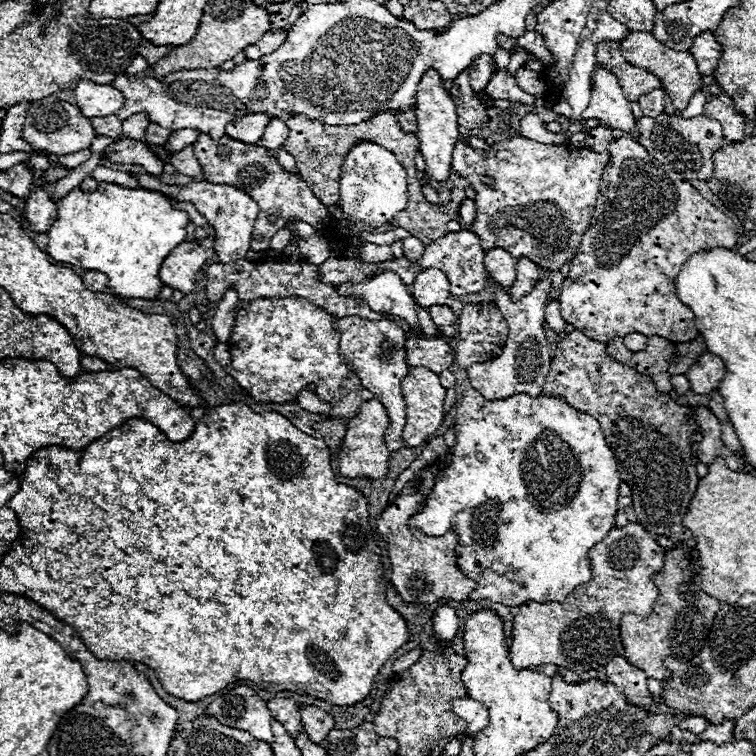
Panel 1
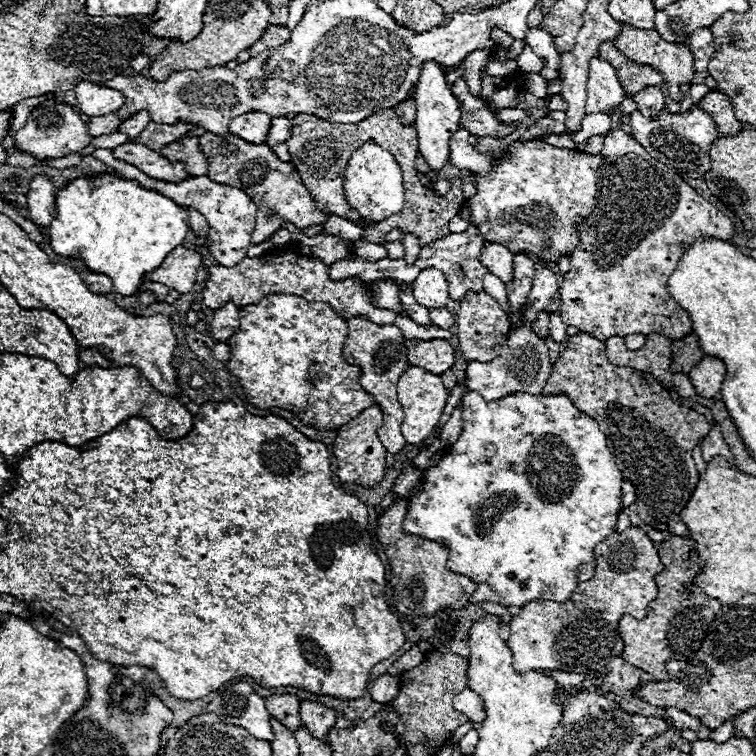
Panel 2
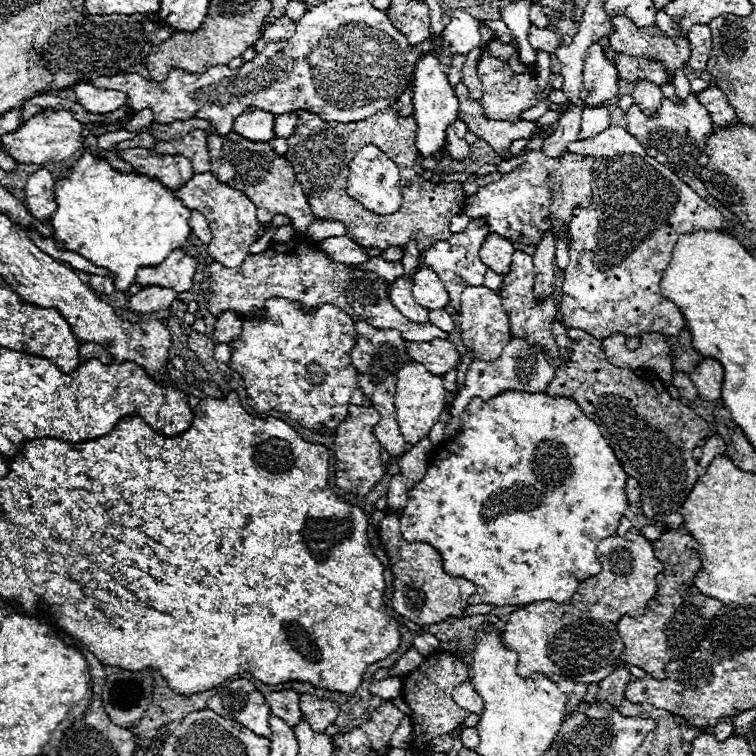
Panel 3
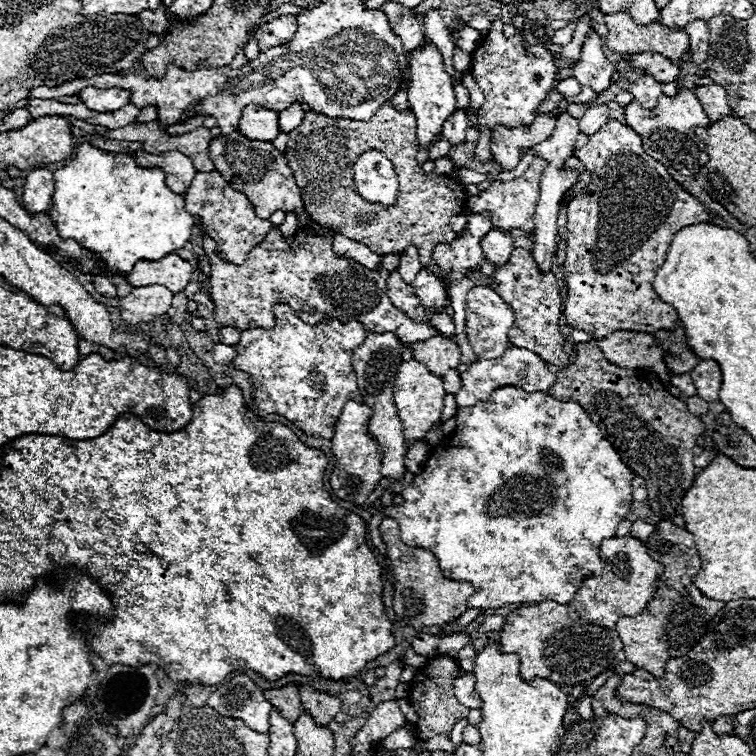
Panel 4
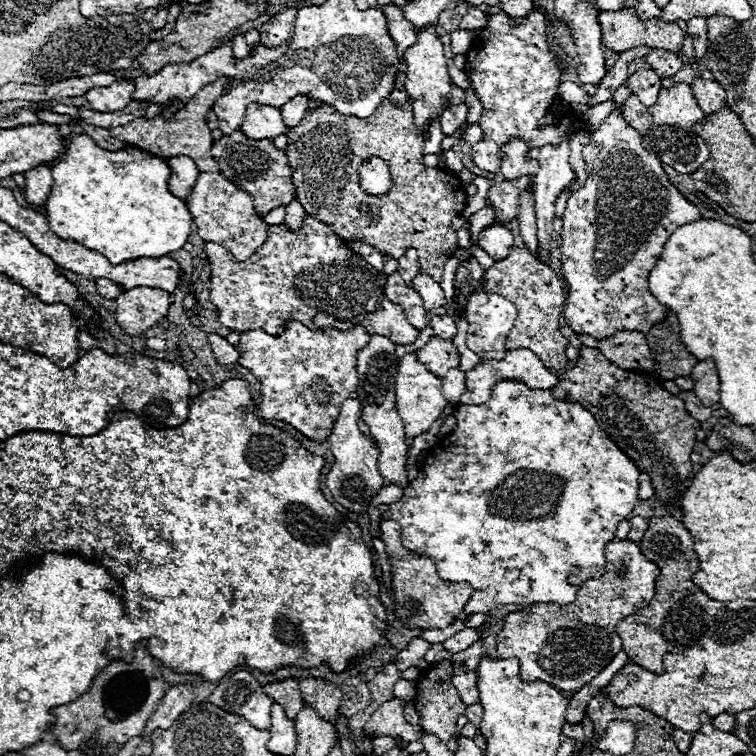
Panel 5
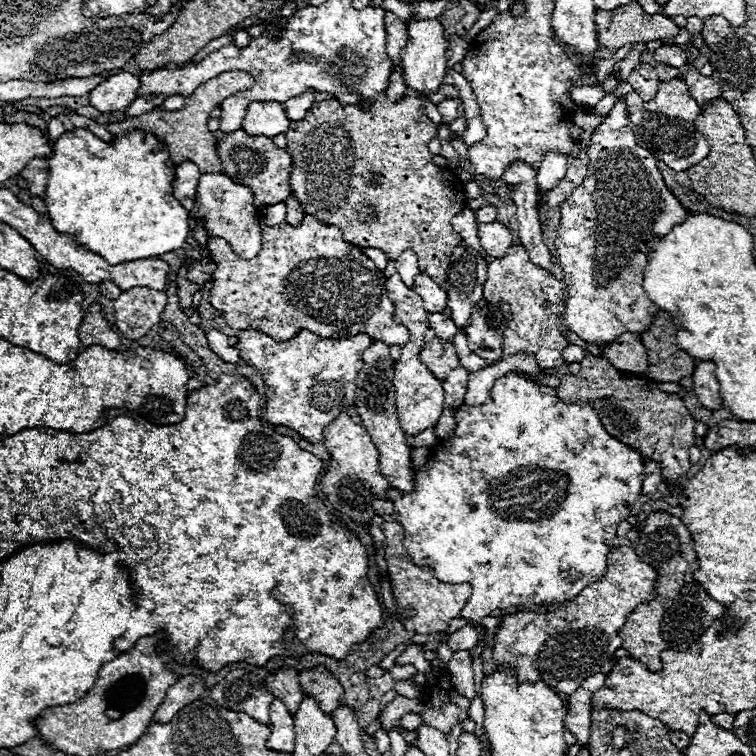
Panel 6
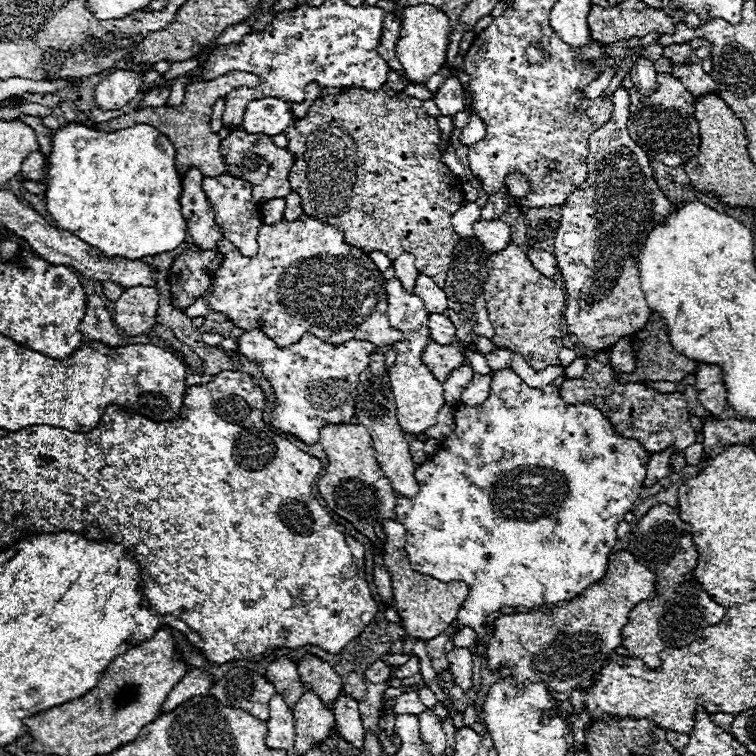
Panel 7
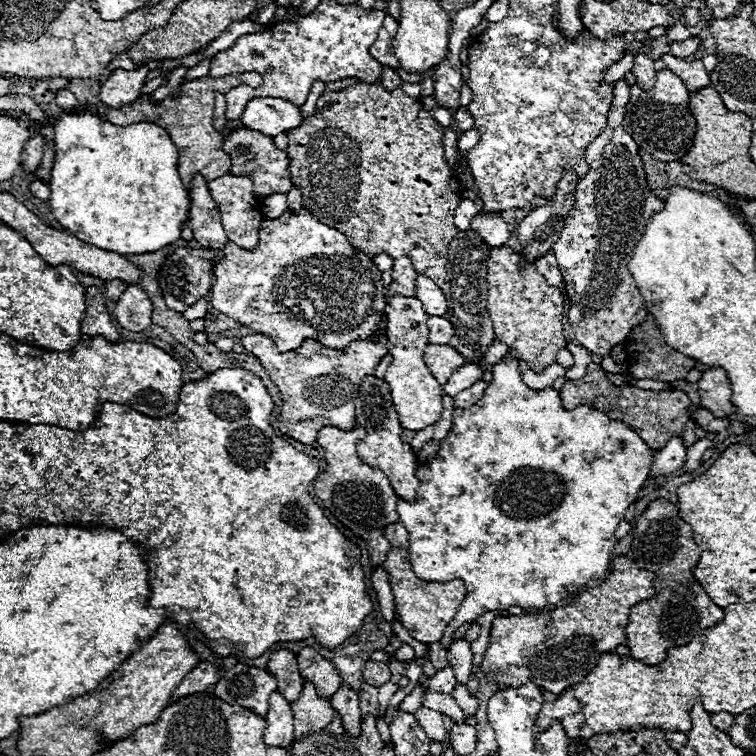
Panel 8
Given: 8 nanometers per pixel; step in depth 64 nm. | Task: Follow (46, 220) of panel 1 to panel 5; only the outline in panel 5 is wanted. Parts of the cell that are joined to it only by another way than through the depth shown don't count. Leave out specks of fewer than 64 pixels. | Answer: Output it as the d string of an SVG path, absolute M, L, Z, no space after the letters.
M40 164L40 166L24 172L24 178L26 178L26 188L24 188L26 202L44 204L50 194L50 188L52 188L50 168L46 164Z

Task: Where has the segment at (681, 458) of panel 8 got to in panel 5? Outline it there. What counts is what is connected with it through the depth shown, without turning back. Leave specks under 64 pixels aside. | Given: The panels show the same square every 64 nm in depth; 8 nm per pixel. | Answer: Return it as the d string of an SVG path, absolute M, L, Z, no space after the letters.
M642 472L642 476L640 476L640 500L644 500L644 498L650 498L652 494L654 494L654 490L652 490L652 478L650 478L650 474L648 472Z

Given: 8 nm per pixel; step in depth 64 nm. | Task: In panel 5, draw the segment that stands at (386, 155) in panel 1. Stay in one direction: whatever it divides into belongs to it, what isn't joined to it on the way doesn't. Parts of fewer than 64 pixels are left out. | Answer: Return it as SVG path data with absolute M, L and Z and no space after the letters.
M370 158L358 170L360 170L360 184L368 194L382 194L390 188L390 172L384 160Z

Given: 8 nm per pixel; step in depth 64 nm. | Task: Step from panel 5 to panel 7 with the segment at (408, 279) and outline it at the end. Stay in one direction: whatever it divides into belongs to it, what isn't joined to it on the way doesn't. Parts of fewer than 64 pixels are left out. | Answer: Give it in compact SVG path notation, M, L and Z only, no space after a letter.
M404 252L392 264L394 264L394 276L398 276L402 288L406 288L406 292L414 292L412 288L414 288L416 276L418 276L418 270L414 266L414 256Z

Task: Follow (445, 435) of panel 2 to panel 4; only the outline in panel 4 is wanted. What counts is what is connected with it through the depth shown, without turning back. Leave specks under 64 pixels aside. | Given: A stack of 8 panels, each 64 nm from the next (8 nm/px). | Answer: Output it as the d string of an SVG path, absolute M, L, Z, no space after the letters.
M508 346L504 356L498 360L478 360L470 366L466 374L462 374L462 390L456 396L458 408L462 406L474 406L476 402L486 402L494 388L504 386L504 384L514 384L524 388L526 392L538 392L538 390L548 390L556 380L556 374L548 370L548 364L534 352L528 352L526 348L514 348Z

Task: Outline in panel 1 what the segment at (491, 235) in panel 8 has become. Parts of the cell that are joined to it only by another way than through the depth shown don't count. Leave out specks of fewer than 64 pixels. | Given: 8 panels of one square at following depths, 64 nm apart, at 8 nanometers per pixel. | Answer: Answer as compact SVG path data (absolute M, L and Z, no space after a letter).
M492 248L484 254L484 266L490 276L494 276L502 286L510 288L516 280L516 258L504 248Z

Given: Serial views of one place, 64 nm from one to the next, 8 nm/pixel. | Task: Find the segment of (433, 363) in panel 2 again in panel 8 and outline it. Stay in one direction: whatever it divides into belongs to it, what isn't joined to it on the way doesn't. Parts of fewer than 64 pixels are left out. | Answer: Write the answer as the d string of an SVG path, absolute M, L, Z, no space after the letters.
M428 344L426 346L426 364L430 372L434 372L434 378L440 384L446 384L448 378L464 366L464 358L452 348L452 346L438 346L438 344Z

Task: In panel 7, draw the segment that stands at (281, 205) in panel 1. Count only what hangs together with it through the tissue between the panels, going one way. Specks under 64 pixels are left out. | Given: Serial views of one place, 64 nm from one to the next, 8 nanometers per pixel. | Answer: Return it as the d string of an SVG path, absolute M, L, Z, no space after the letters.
M242 128L232 130L220 144L220 152L228 162L228 174L248 180L254 188L254 202L268 202L270 198L284 198L292 192L288 174L294 158L286 148L278 148L270 136L250 134Z

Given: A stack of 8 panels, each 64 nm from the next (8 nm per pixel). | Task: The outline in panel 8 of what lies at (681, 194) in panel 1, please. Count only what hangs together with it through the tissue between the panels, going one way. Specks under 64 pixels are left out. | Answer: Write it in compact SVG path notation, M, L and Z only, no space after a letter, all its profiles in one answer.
M616 80L614 82L614 100L610 106L610 116L608 116L606 128L604 128L604 132L600 132L598 140L594 140L588 146L588 152L586 152L586 160L588 160L590 170L578 182L576 204L568 214L566 228L560 232L560 240L552 248L552 252L558 260L558 266L562 270L564 284L566 284L566 294L568 294L568 304L570 304L568 322L570 322L578 342L586 350L590 350L598 356L606 356L610 352L610 348L620 344L630 334L630 330L636 324L640 324L644 320L644 316L648 314L644 308L644 300L640 296L640 290L628 272L628 260L630 260L630 252L634 252L634 246L638 244L650 216L664 208L662 206L664 202L650 192L650 188L646 184L642 160L638 154L638 144L634 142L632 136L628 136L628 132L624 130L624 124L622 124L628 100L630 100L630 86L626 84L626 80Z

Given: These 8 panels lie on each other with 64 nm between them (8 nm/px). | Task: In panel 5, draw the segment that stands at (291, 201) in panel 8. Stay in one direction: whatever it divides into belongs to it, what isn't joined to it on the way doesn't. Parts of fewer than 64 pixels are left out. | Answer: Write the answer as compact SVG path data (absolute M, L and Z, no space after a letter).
M292 200L292 202L286 206L286 222L284 222L284 224L286 224L290 230L298 230L298 228L302 226L304 218L306 218L304 208L300 206L298 200Z

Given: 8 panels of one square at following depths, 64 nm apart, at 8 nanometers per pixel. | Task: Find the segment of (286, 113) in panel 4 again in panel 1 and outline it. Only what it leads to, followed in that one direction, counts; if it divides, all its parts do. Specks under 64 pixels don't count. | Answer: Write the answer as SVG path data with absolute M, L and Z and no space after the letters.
M272 118L270 124L266 126L264 136L260 138L258 146L264 146L268 150L276 150L276 148L280 148L286 142L286 138L288 138L288 126L282 120Z

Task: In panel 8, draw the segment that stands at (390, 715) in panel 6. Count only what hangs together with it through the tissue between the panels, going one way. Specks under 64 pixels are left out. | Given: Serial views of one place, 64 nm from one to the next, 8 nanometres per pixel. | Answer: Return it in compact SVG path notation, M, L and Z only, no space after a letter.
M418 682L416 688L412 690L412 694L408 694L408 696L404 698L404 702L400 702L400 710L414 714L414 712L422 706L422 700L424 700L424 694L426 694L426 692L428 692L428 688Z

